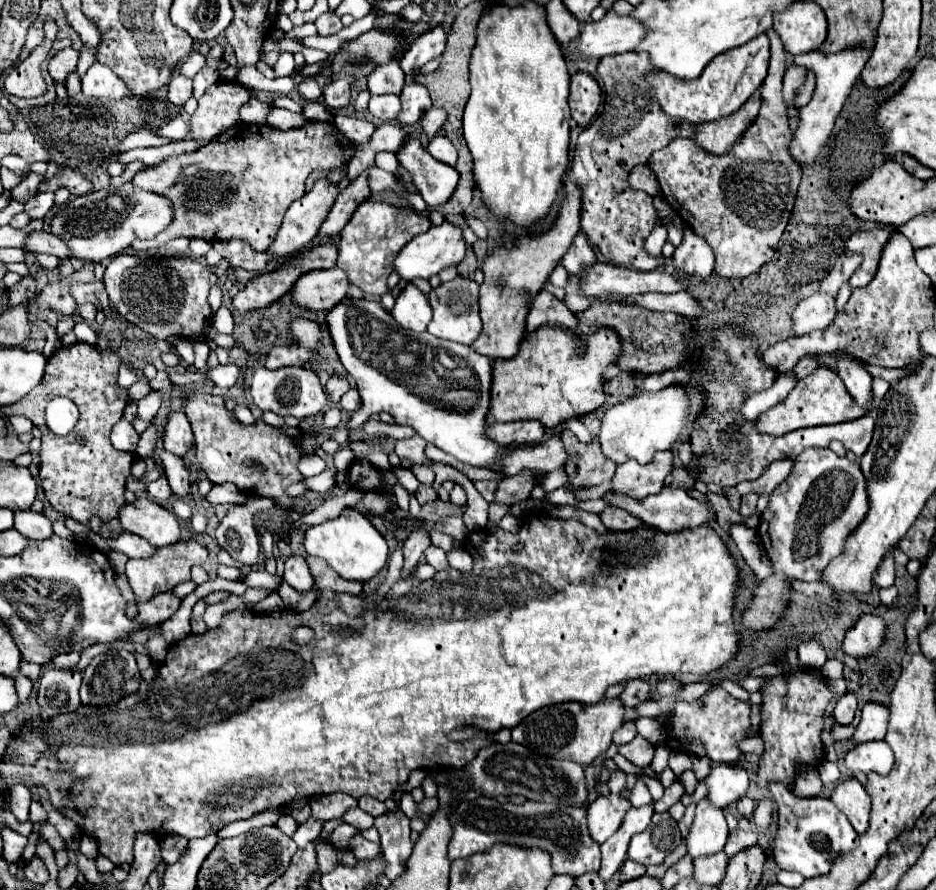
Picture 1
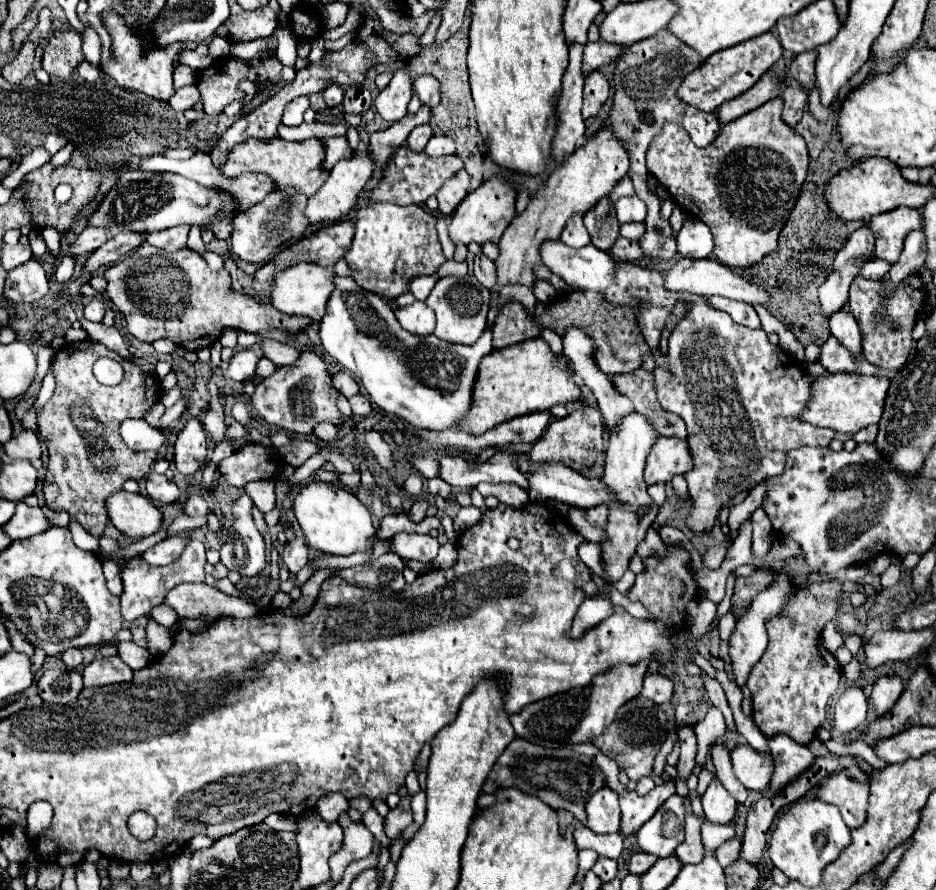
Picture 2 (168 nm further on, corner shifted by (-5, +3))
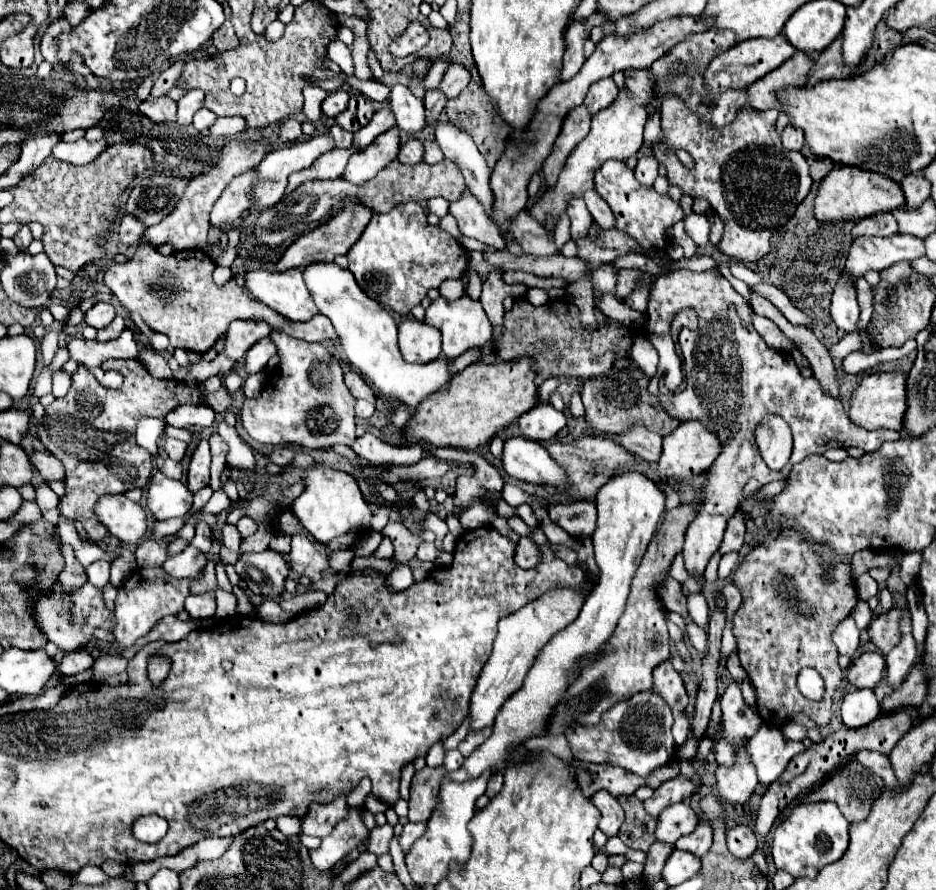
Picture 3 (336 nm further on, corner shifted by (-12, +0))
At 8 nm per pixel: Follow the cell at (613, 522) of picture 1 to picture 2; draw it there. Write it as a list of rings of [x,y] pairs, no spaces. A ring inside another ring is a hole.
[[[594,506],[588,510],[588,520],[596,528],[606,528],[608,524],[608,506]]]

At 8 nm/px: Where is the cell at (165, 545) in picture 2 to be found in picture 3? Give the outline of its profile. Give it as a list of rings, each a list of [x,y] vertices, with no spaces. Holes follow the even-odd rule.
[[[189,545],[183,553],[169,557],[163,563],[163,569],[175,579],[193,579],[205,569],[205,563],[207,563],[207,557],[199,549]]]

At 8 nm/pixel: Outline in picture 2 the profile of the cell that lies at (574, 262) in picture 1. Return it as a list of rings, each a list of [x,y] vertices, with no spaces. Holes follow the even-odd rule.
[[[574,216],[574,218],[566,224],[560,240],[562,240],[566,246],[570,246],[570,248],[582,248],[582,246],[588,246],[588,244],[590,244],[590,234],[586,232],[586,226],[582,224],[582,218],[580,218],[580,216]]]

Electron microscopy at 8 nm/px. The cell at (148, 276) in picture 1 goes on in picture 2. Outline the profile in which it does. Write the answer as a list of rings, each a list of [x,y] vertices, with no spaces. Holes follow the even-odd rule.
[[[144,242],[122,262],[108,266],[104,276],[108,280],[106,292],[124,314],[128,330],[146,342],[170,338],[186,350],[198,350],[214,344],[226,328],[258,334],[270,328],[298,332],[300,328],[312,324],[310,318],[288,316],[270,304],[258,302],[256,298],[228,292],[232,284],[230,274],[210,270],[206,260],[188,248],[166,252]]]

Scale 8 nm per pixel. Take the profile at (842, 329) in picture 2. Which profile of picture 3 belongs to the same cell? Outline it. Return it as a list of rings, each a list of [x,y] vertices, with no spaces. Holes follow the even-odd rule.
[[[841,271],[835,291],[833,291],[831,317],[835,325],[847,333],[857,329],[857,319],[859,319],[857,289],[855,289],[855,283],[849,283],[849,279],[845,279],[845,271]]]

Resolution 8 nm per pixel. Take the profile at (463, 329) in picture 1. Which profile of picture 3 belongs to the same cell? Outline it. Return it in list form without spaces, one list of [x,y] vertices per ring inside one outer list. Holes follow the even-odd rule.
[[[463,295],[461,299],[457,301],[447,301],[443,297],[435,299],[429,307],[427,307],[427,315],[425,315],[425,323],[427,325],[433,325],[441,331],[441,337],[443,337],[443,355],[453,359],[453,357],[459,357],[461,353],[469,351],[469,349],[475,349],[475,347],[483,347],[485,343],[489,343],[491,339],[491,333],[493,333],[493,327],[481,307],[479,301],[473,301],[469,299],[467,295]]]

